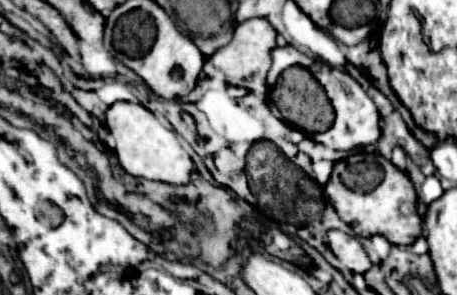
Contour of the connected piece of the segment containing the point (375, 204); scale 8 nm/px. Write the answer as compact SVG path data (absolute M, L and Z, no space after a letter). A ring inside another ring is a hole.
M377 155L375 161L383 167L383 181L373 191L369 191L369 193L357 193L353 189L349 189L341 181L341 171L339 171L341 167L337 167L333 171L329 183L325 185L325 195L333 203L335 211L339 213L339 217L347 225L351 225L351 229L355 233L359 233L361 237L383 235L393 245L413 245L415 239L421 237L421 233L423 233L423 219L417 213L415 185L413 185L413 181L409 179L409 175L405 171L397 169L385 157Z

